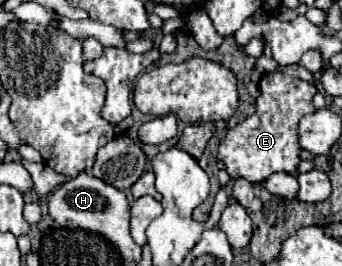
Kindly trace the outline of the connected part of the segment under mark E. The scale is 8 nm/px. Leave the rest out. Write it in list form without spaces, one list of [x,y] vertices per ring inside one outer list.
[[[269,72],[259,80],[259,98],[257,110],[253,116],[245,118],[237,126],[229,128],[225,138],[219,144],[217,158],[225,162],[225,170],[231,178],[245,178],[253,184],[265,182],[273,172],[285,172],[293,178],[299,176],[301,164],[301,144],[297,140],[297,124],[301,116],[313,114],[313,96],[317,94],[315,86],[295,78],[287,72]]]

